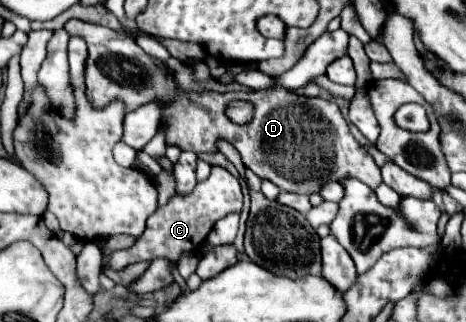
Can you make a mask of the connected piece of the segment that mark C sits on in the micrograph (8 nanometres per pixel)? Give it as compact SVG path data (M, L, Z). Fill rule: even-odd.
M214 165L210 171L210 177L206 181L196 183L194 191L190 195L174 195L164 207L156 209L146 223L146 231L138 237L138 241L122 251L112 251L108 259L108 267L112 269L124 269L130 263L144 261L144 259L158 259L166 257L176 261L182 251L198 251L208 233L212 231L214 223L222 219L224 215L232 211L242 209L242 191L240 191L240 181L226 171L224 167Z

